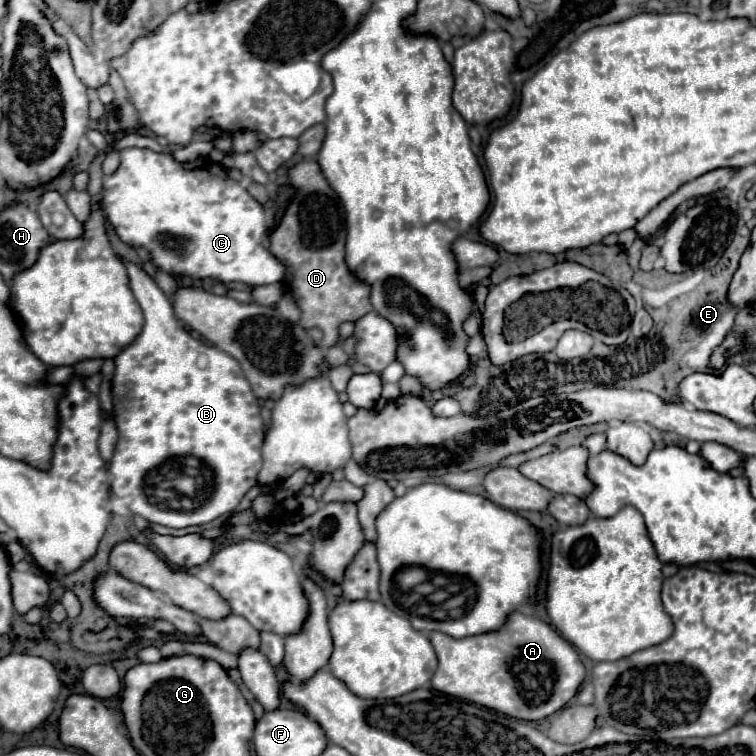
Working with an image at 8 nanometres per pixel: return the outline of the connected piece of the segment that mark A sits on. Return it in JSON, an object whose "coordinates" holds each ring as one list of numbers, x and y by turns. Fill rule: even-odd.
{"coordinates":[[510,612,506,622,494,630,466,638,430,632,438,656,438,668,430,680,432,690,486,706,520,720,540,720,560,710,584,680,584,664,578,652,550,624]]}

